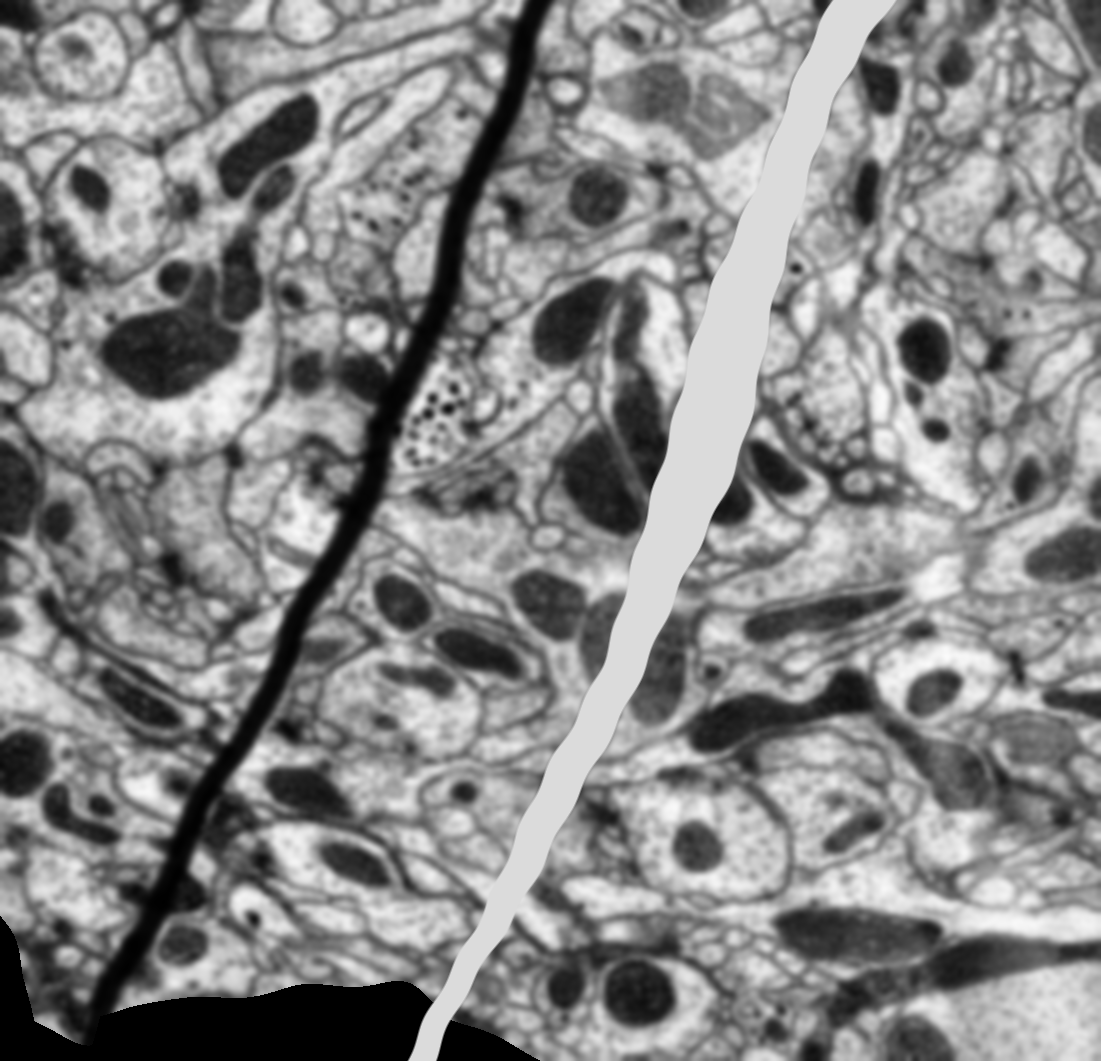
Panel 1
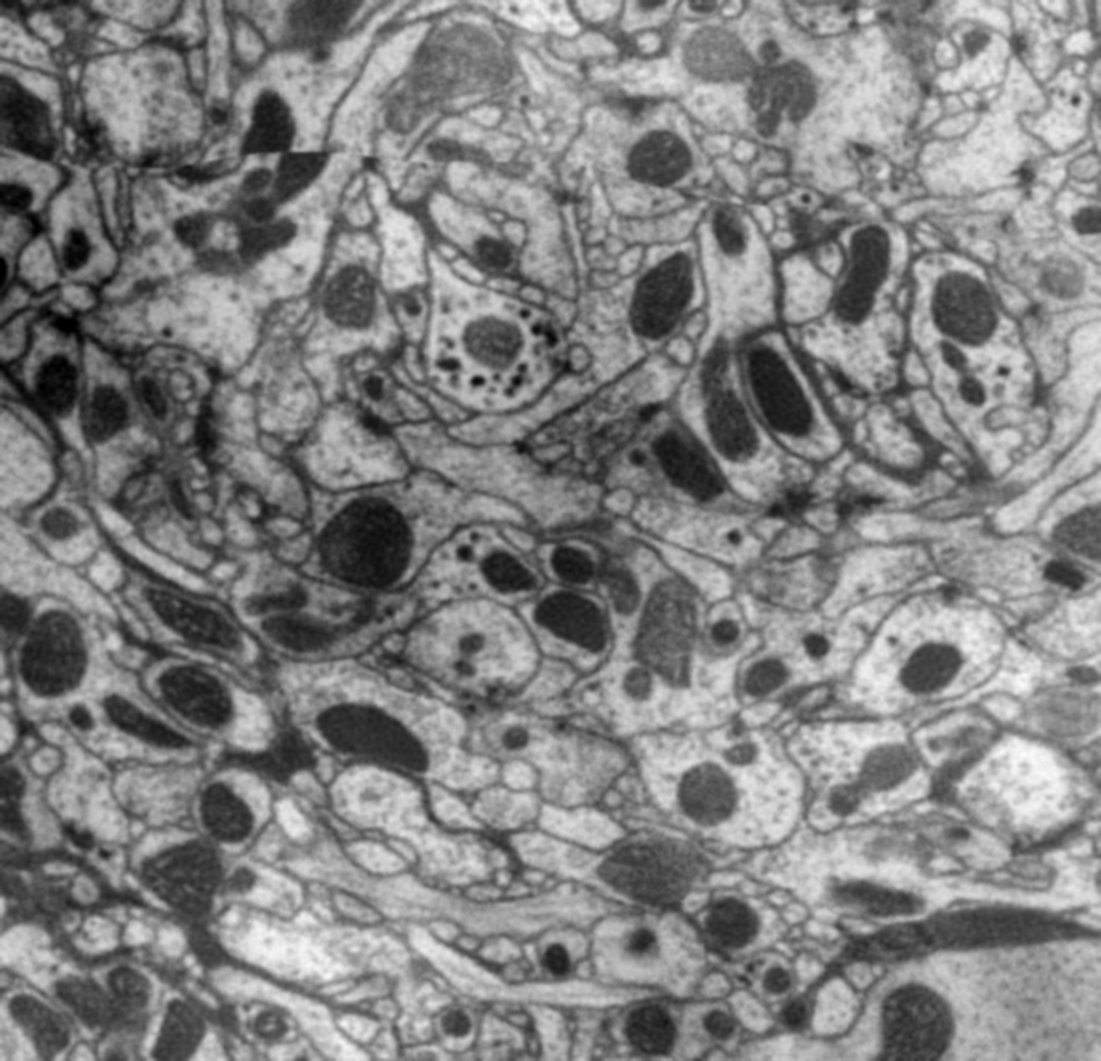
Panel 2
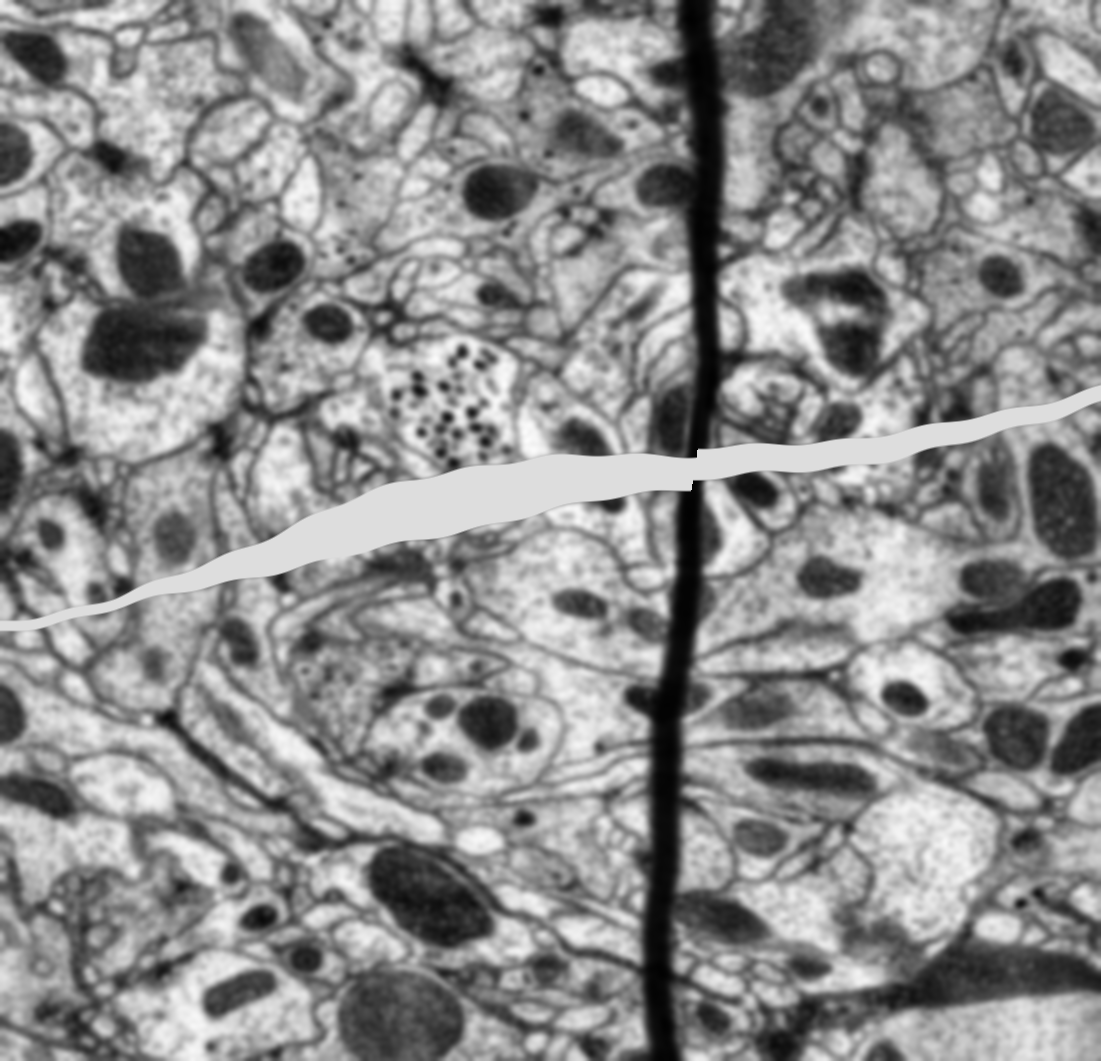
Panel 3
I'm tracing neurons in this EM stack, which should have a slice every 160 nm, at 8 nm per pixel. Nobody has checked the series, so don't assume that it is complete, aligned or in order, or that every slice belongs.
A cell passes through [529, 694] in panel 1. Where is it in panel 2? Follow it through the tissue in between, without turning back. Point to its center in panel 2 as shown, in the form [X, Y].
[554, 677]

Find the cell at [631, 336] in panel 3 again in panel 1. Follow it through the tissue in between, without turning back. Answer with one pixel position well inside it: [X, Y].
[531, 359]

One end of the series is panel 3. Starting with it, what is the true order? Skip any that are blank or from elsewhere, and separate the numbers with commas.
3, 1, 2

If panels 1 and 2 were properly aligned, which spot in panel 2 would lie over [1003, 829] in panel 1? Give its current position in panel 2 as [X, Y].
[1007, 797]

